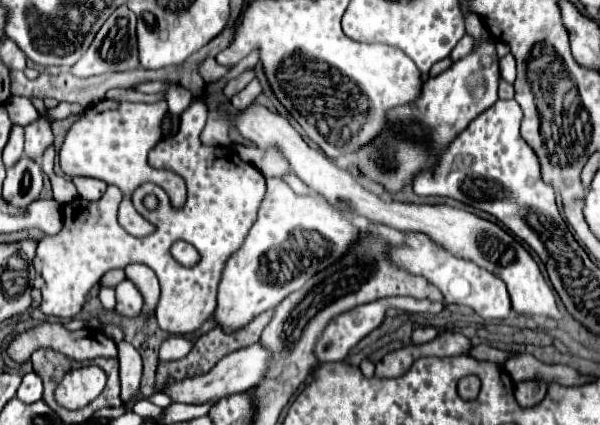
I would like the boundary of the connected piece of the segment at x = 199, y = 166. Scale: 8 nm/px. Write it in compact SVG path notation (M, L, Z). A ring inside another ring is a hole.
M194 102L182 112L180 130L170 138L162 138L148 154L148 164L152 168L176 172L184 178L188 188L188 200L182 210L174 210L166 194L158 188L150 190L150 194L156 194L160 200L156 210L142 210L136 202L136 208L156 224L154 234L136 238L122 230L116 220L122 198L118 186L108 186L100 200L90 202L84 198L74 198L62 206L62 230L54 236L44 236L36 250L40 274L44 278L40 302L42 314L56 318L76 316L86 302L86 294L92 286L96 286L102 274L112 268L124 270L134 262L150 266L158 276L161 294L156 320L164 332L176 336L190 334L214 314L216 290L224 262L240 248L250 226L254 224L258 206L266 192L266 182L260 170L238 158L232 146L208 146L200 142L206 114L208 108L202 102ZM178 240L184 240L198 250L200 260L196 266L186 268L172 258L170 248Z

